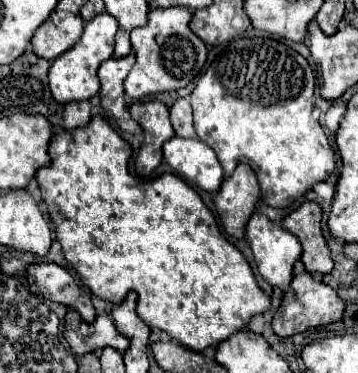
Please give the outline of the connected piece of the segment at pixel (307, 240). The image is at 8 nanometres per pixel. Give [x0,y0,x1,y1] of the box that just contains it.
[283,201,333,275]

